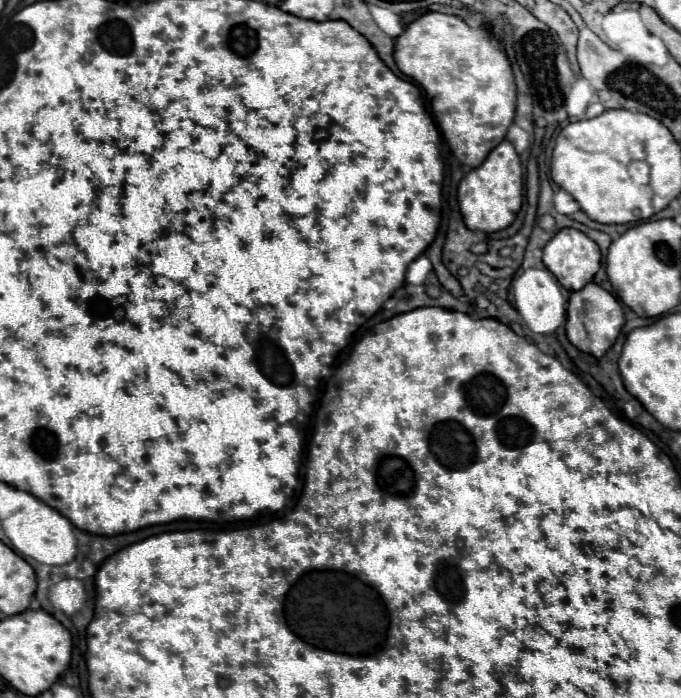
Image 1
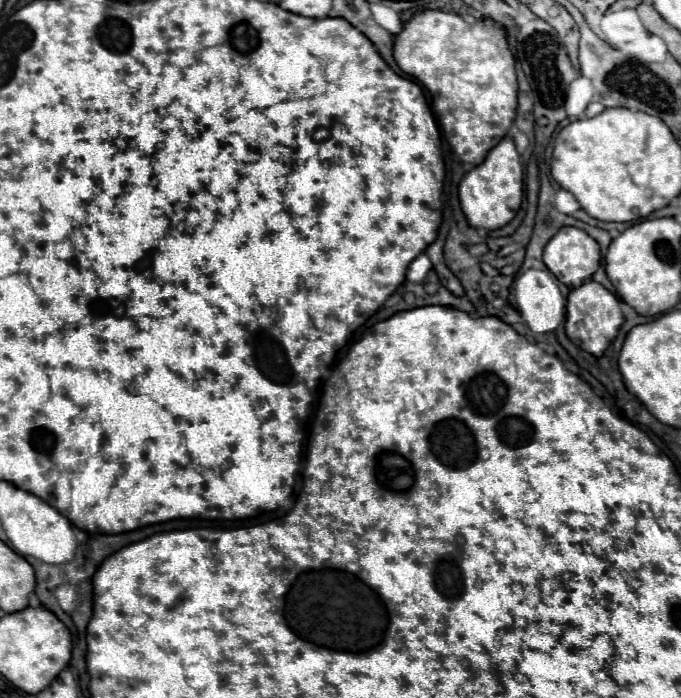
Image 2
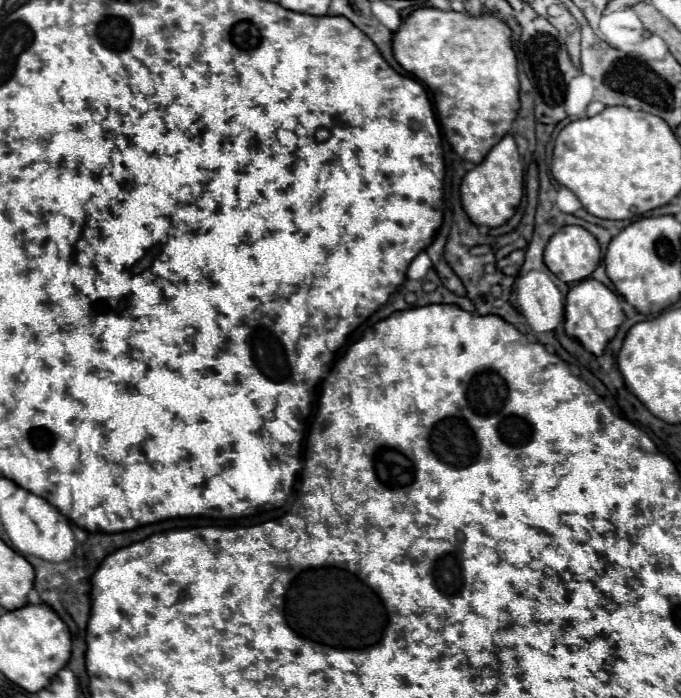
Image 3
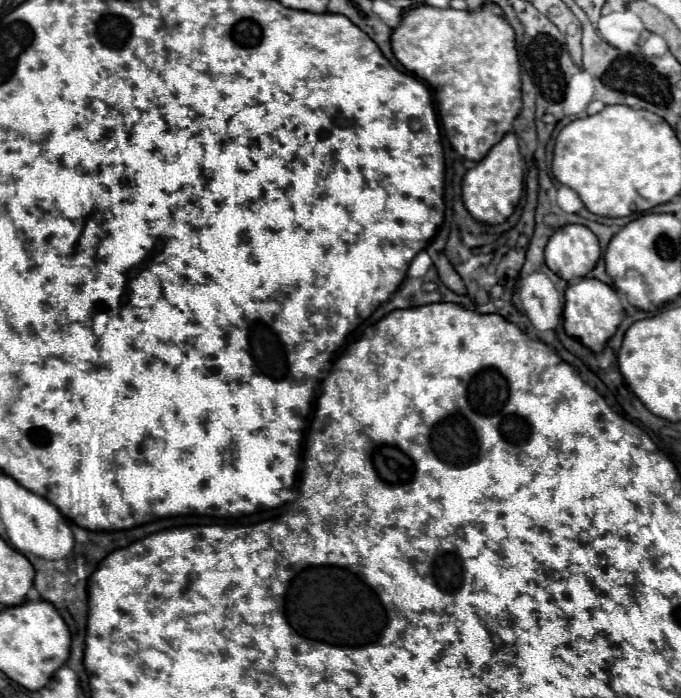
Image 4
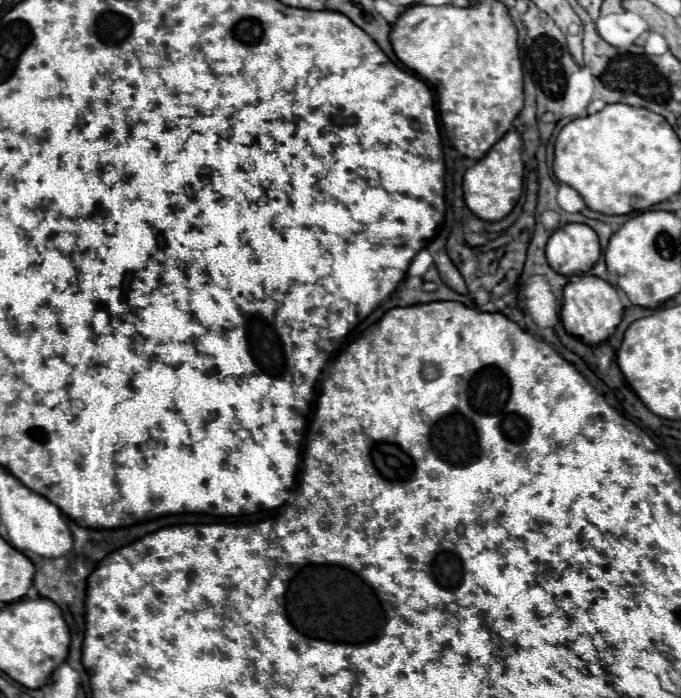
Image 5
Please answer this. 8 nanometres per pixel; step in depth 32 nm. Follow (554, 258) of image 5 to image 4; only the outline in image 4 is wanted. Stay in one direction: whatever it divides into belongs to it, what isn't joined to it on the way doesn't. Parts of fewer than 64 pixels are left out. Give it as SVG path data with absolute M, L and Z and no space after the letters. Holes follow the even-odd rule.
M582 224L558 228L546 244L546 264L564 280L586 276L598 262L600 244L596 234Z

